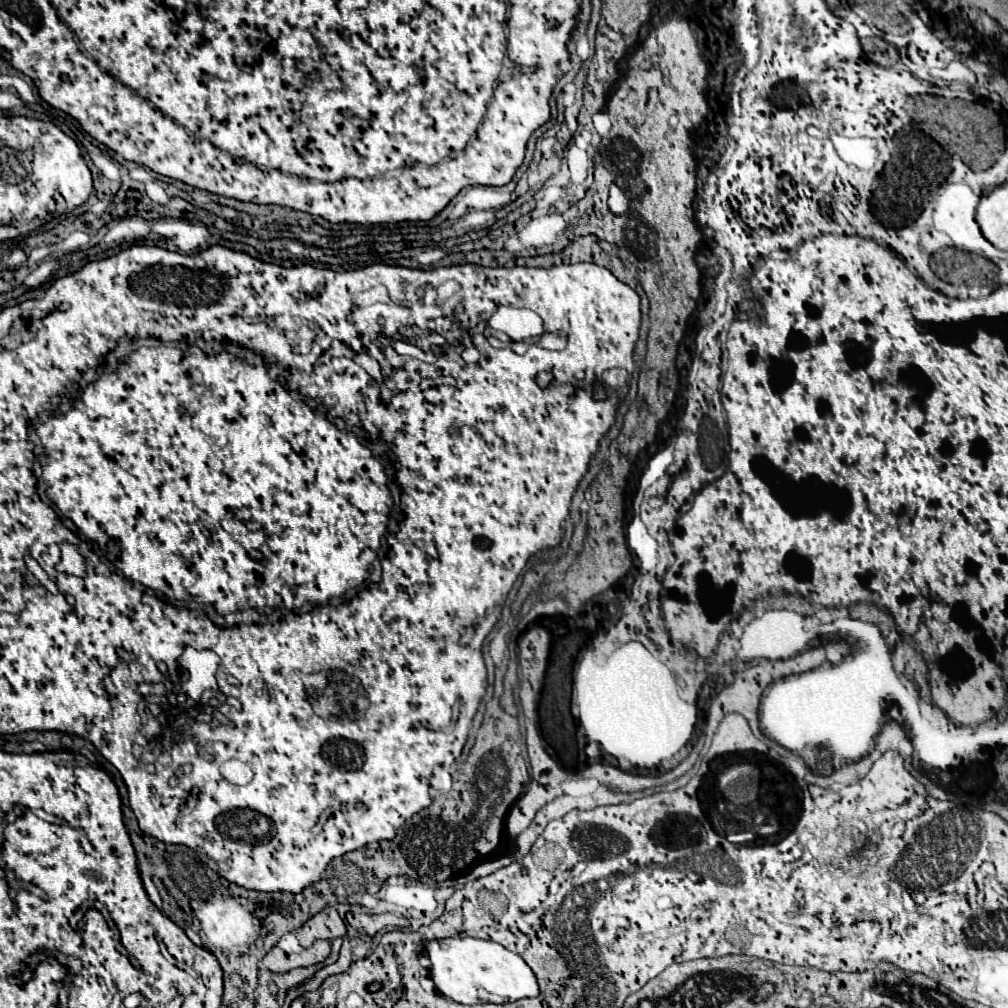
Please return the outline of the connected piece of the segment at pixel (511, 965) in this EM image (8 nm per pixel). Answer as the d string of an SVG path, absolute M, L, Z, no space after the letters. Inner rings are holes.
M458 937L458 939L440 939L424 943L432 969L430 977L436 983L436 989L458 1003L510 1003L524 997L540 995L538 981L534 971L524 963L524 959L494 941Z

